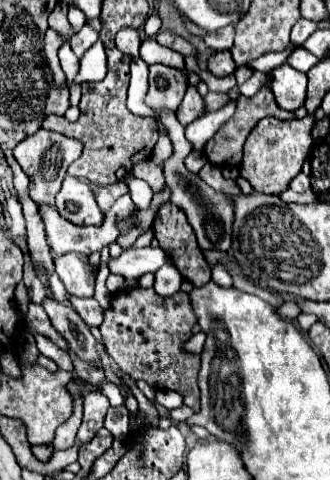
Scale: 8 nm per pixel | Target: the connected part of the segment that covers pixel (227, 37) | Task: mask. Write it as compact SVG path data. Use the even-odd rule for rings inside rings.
M225 26L225 28L217 30L217 36L207 34L203 40L213 50L229 50L233 46L233 36L235 36L235 28L233 26Z

